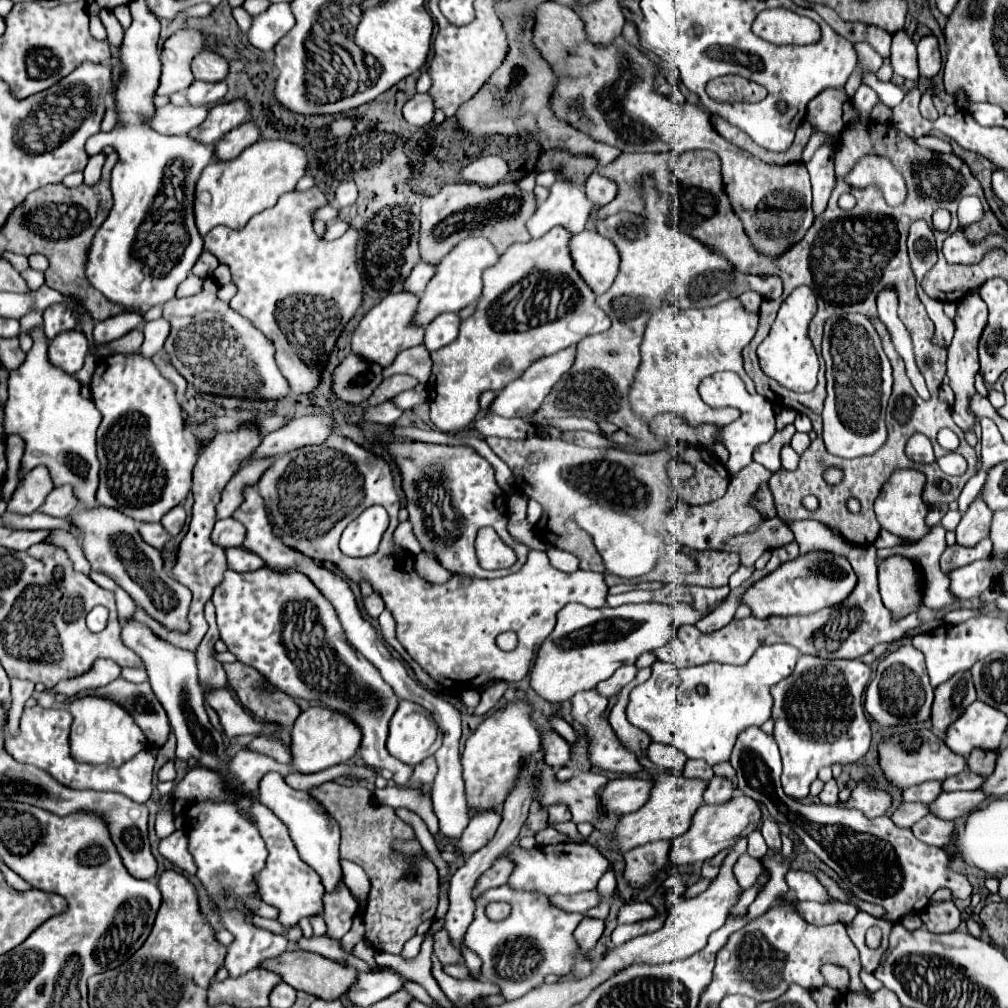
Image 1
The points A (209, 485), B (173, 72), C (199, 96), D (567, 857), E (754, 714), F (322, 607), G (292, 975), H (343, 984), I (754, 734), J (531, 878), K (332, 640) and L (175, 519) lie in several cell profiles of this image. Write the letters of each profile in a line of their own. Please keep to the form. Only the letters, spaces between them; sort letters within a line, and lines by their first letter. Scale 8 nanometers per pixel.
A
B
C
D J
E
F K
G H
I
L

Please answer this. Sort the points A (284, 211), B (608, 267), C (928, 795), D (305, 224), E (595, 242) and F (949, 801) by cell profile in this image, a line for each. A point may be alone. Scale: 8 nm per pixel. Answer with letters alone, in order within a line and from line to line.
A D
B E
C
F

